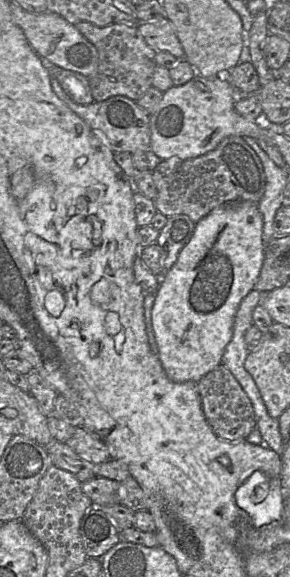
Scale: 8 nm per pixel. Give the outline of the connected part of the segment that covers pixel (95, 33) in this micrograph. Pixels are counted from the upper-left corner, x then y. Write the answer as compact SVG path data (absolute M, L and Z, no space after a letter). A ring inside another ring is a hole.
M82 21L74 25L98 51L98 68L90 76L89 83L94 101L104 101L116 95L126 96L134 101L141 98L152 86L156 51L140 35L137 25L116 23L98 27Z

